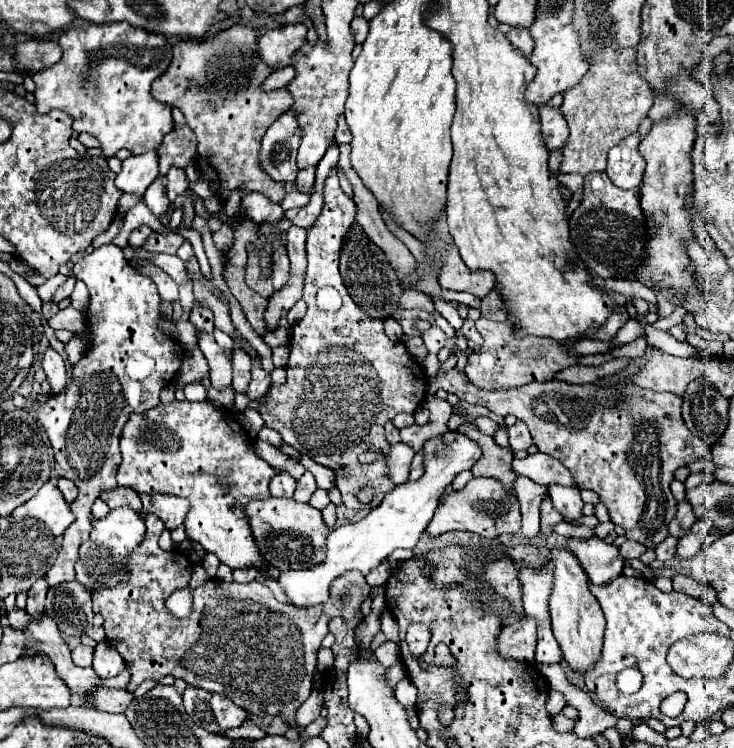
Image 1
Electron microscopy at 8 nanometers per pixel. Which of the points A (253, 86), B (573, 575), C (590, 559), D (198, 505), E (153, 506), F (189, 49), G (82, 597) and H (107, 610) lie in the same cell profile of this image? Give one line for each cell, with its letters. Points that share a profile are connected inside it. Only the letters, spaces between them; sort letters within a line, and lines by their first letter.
A F
B
C
D
E
G
H

